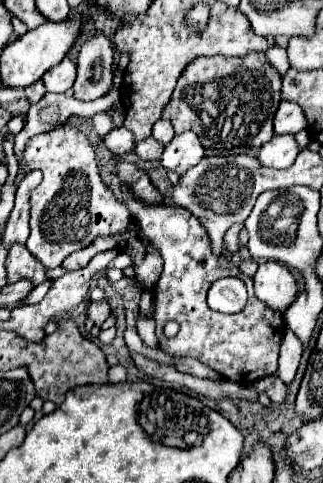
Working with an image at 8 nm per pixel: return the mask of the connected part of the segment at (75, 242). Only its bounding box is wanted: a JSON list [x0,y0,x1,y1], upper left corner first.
[24,124,132,268]

